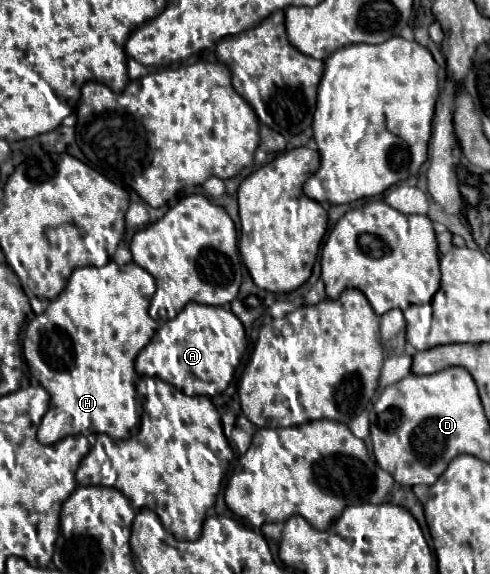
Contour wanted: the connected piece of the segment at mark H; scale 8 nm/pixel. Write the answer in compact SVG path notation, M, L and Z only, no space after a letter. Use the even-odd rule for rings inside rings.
M109 262L109 264L101 266L101 268L95 268L95 266L77 268L77 270L71 274L71 278L69 278L65 290L49 304L49 308L47 308L43 314L35 317L35 320L31 320L31 322L27 324L25 338L23 338L23 356L25 356L25 360L27 360L27 366L29 366L31 376L35 376L35 378L41 382L41 386L43 386L43 388L49 392L49 396L51 396L51 404L49 404L51 408L49 408L47 414L43 416L41 426L39 426L39 432L37 432L37 440L39 440L41 444L55 444L55 442L61 440L63 436L71 436L71 434L89 436L89 434L99 434L99 432L103 432L103 434L107 434L107 436L111 436L111 438L129 438L131 432L137 428L137 424L140 423L140 412L136 392L137 374L135 368L133 368L133 362L135 362L139 350L151 340L151 336L153 336L155 330L157 330L157 322L155 322L155 320L149 316L149 312L147 312L147 310L149 310L149 300L151 300L153 294L155 294L155 280L153 280L153 276L151 276L147 270L143 270L141 266L137 266L135 262L125 264L125 266L119 266L119 264L115 264L115 262Z

